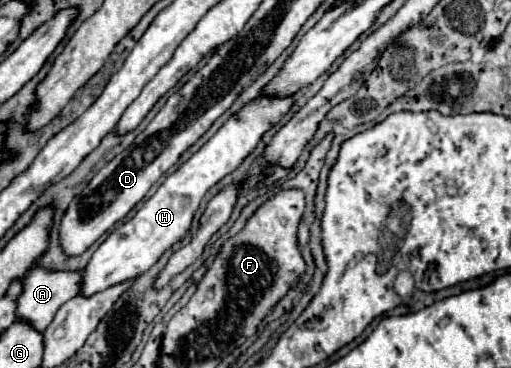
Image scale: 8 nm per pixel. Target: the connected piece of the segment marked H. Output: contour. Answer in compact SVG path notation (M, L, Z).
M256 97L246 107L242 107L238 113L234 113L222 125L222 129L202 145L202 149L198 153L194 153L172 175L166 177L166 181L136 211L136 215L132 219L128 219L126 223L116 227L106 237L106 241L94 251L94 255L88 261L88 265L84 267L84 273L80 279L80 295L90 297L116 283L134 279L140 273L148 271L168 247L172 247L176 241L180 241L188 233L194 211L198 209L206 191L214 183L218 183L224 175L232 173L244 161L244 157L254 151L262 133L266 129L270 129L274 123L278 123L280 117L290 109L292 103L294 103L294 99L282 99L282 103L258 103L258 97Z

